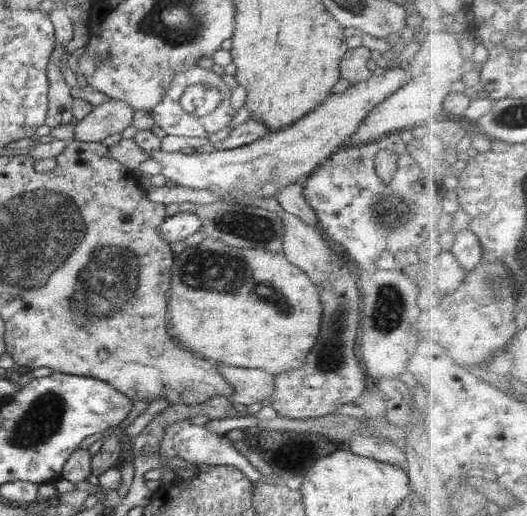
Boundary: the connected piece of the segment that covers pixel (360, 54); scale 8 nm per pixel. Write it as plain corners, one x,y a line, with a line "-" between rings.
363,45
349,49
339,63
340,75
351,84
369,80
372,77
371,63
374,57
373,52

